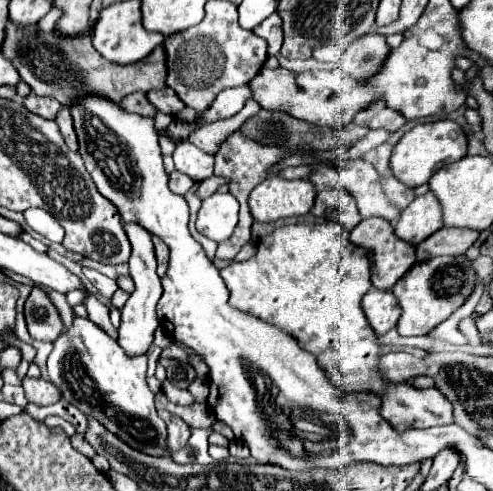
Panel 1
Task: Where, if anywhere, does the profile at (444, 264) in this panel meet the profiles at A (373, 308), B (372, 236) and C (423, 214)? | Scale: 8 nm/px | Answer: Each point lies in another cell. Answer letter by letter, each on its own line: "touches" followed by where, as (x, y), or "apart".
A: touches (399, 306)
B: touches (403, 275)
C: apart

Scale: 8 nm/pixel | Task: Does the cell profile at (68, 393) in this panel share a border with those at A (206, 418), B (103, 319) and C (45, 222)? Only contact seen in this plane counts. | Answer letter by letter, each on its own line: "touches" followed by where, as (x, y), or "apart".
A: touches (155, 403)
B: touches (101, 329)
C: apart

